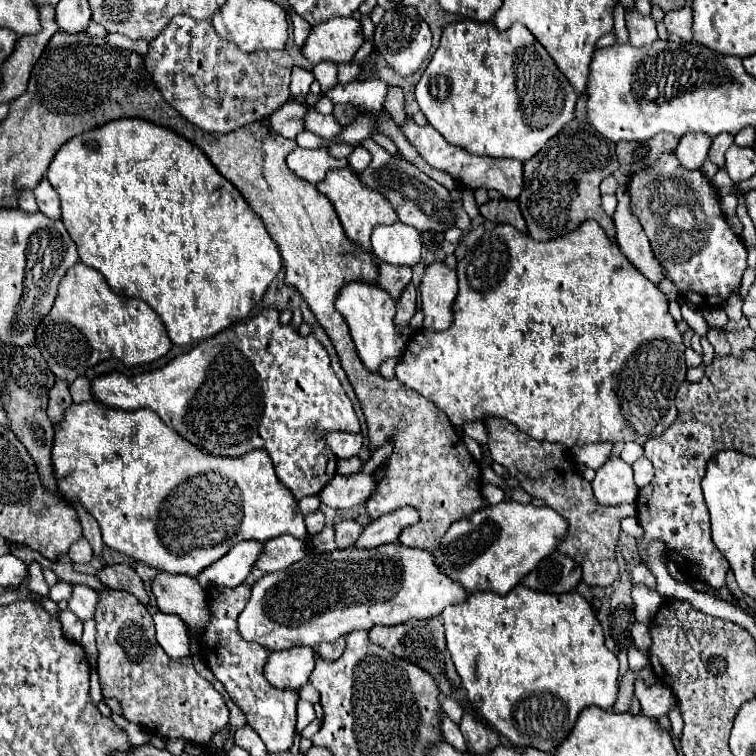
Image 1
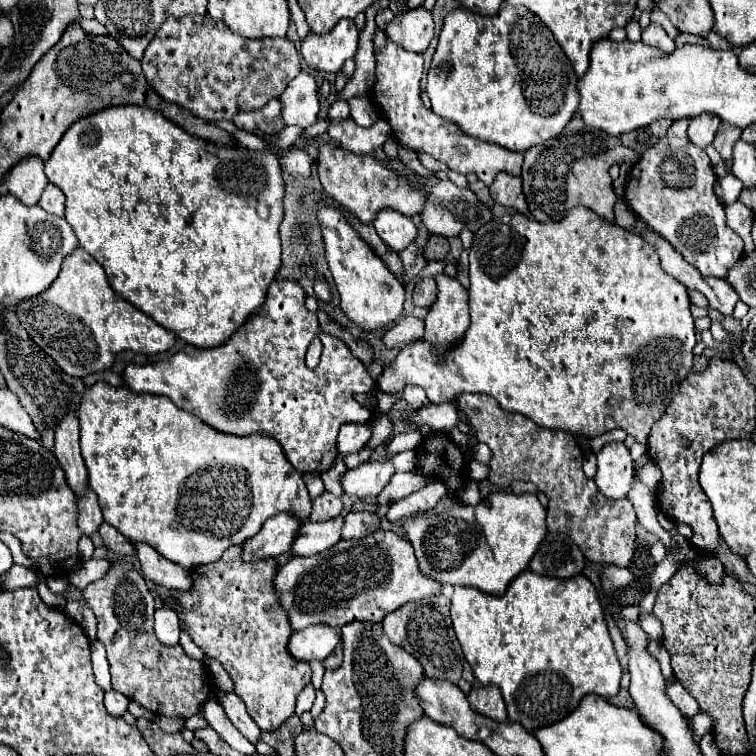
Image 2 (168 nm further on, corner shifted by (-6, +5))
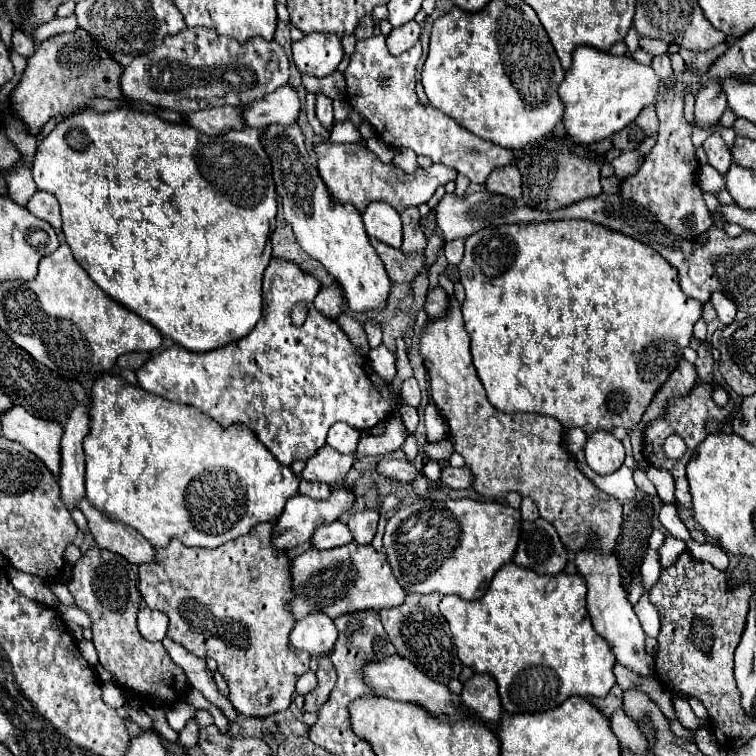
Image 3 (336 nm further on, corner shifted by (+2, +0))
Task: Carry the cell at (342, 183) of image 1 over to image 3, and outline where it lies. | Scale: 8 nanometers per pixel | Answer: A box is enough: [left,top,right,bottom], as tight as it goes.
[314,141,456,213]

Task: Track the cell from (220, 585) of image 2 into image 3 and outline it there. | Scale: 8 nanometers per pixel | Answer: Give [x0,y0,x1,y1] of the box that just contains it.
[138,523,310,717]

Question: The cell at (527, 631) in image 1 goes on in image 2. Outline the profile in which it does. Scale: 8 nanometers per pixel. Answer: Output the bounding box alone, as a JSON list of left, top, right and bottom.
[450,570,622,732]

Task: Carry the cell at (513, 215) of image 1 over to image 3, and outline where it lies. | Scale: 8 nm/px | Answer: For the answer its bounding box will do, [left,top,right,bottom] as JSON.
[486,165,522,199]

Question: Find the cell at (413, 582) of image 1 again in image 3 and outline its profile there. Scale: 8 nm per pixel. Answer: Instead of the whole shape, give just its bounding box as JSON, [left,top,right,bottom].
[288,543,404,621]

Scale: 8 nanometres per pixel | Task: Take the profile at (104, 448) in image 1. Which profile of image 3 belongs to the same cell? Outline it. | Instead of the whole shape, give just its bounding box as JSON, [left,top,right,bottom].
[84,375,300,549]

